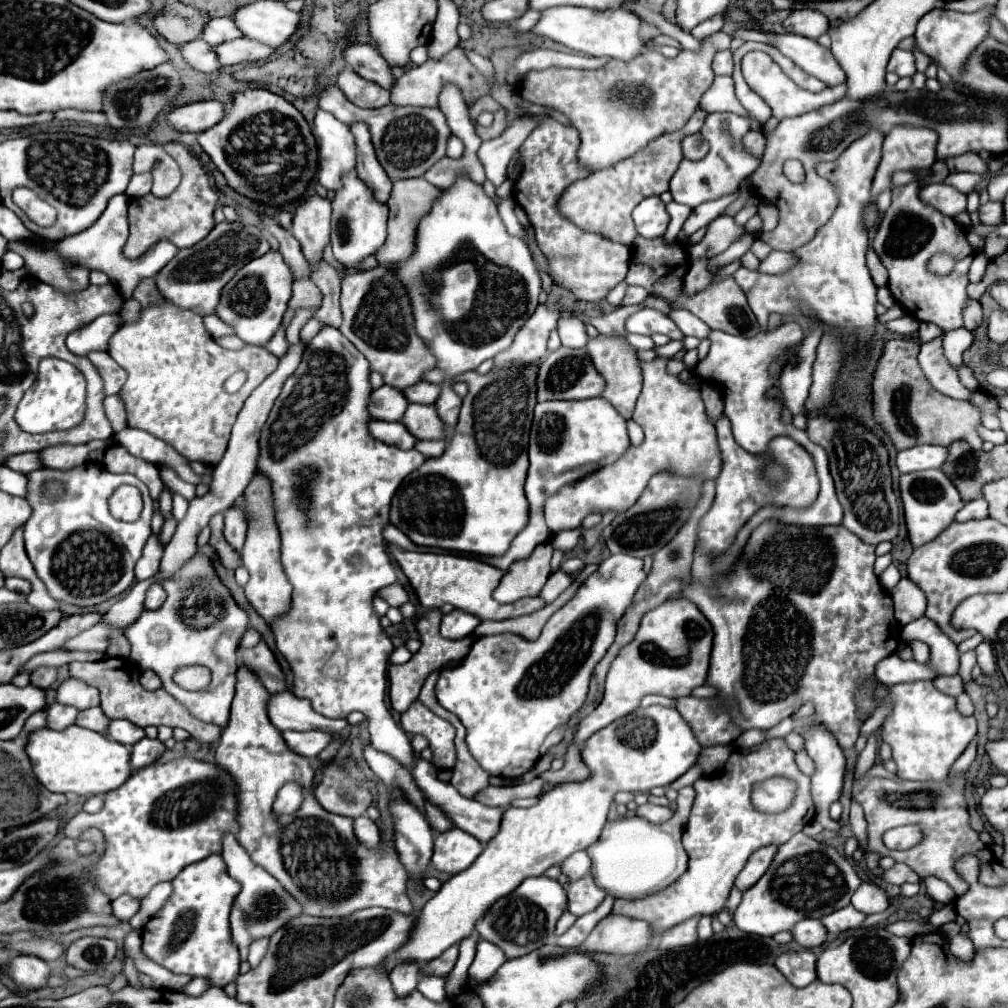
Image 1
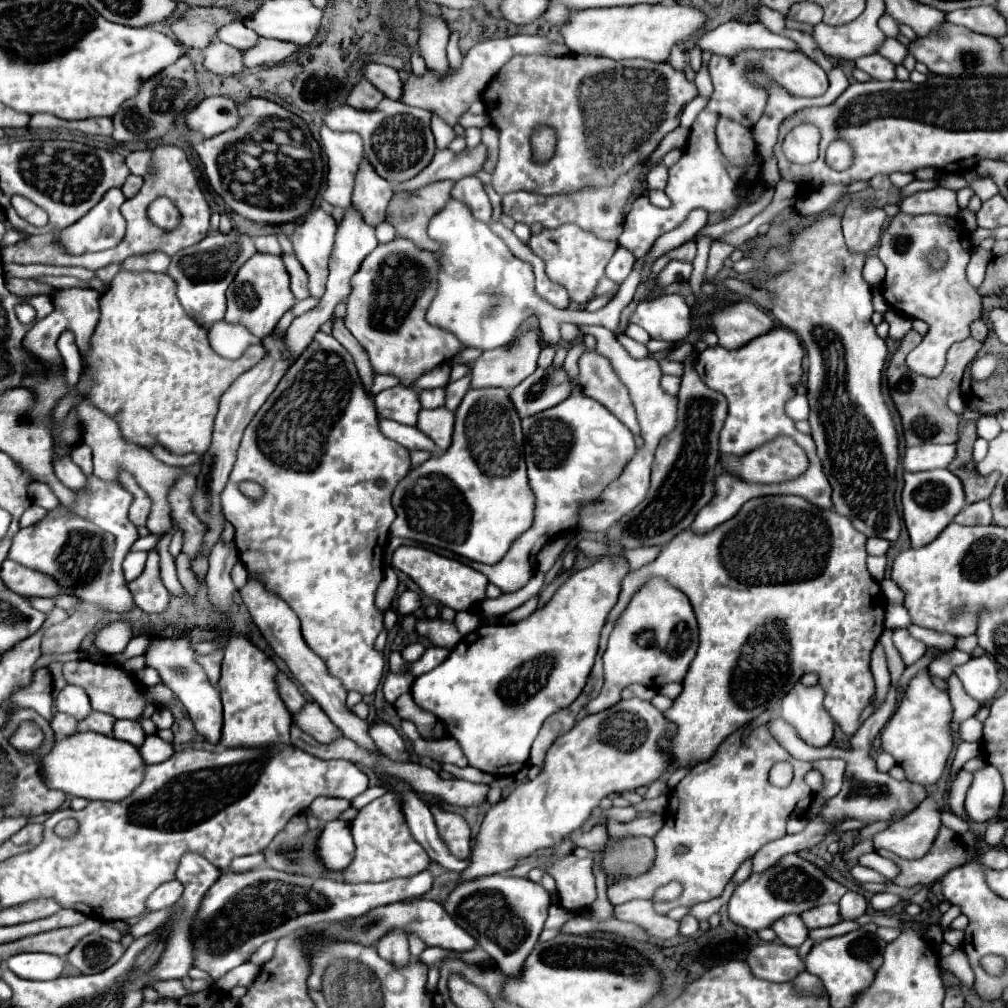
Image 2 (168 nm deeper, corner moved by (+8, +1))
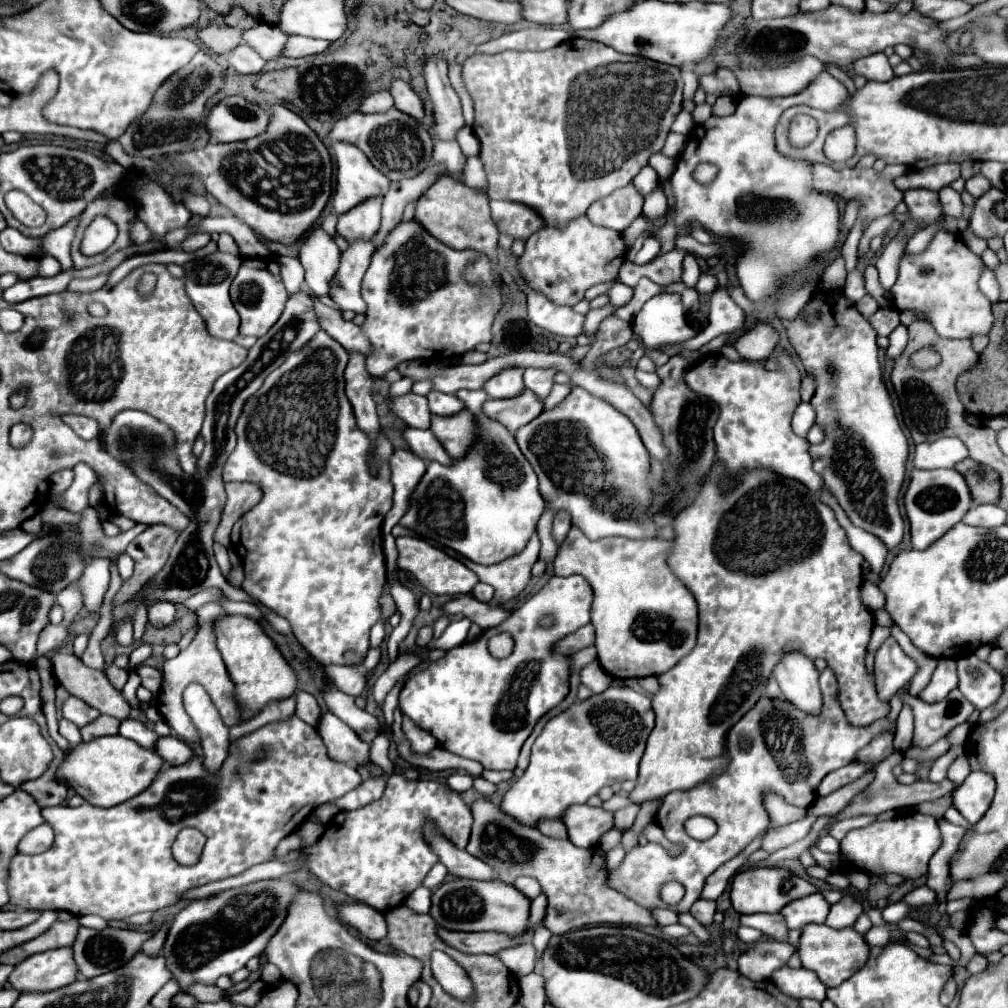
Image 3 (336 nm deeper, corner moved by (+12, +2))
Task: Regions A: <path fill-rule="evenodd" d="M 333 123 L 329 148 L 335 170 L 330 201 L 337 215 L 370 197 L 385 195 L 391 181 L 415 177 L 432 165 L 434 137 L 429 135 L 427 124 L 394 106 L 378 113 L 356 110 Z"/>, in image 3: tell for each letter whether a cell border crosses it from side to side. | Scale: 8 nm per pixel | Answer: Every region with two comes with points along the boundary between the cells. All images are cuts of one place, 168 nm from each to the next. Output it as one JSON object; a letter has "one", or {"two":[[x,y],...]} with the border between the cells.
{"A":{"two":[[330,142],[334,140],[350,141],[390,181]]}}

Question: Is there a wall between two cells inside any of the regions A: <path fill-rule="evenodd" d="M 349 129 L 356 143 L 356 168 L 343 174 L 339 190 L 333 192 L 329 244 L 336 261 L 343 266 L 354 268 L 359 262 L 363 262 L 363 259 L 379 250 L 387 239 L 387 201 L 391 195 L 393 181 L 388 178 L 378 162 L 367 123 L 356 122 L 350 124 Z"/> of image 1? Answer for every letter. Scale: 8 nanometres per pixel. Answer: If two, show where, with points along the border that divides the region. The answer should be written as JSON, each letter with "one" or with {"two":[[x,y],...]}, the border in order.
{"A":{"two":[[355,169],[357,175],[372,194],[379,201],[386,202]]}}

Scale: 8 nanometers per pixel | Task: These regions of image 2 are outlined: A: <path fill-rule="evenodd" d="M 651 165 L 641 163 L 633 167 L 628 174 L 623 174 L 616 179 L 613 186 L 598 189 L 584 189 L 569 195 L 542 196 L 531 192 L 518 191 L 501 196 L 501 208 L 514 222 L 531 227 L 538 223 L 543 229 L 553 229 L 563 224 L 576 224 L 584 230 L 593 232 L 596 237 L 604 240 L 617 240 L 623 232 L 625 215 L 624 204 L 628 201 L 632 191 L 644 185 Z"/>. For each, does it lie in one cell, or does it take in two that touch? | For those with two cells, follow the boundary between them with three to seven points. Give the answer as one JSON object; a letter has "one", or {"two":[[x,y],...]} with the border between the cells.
{"A":"one"}

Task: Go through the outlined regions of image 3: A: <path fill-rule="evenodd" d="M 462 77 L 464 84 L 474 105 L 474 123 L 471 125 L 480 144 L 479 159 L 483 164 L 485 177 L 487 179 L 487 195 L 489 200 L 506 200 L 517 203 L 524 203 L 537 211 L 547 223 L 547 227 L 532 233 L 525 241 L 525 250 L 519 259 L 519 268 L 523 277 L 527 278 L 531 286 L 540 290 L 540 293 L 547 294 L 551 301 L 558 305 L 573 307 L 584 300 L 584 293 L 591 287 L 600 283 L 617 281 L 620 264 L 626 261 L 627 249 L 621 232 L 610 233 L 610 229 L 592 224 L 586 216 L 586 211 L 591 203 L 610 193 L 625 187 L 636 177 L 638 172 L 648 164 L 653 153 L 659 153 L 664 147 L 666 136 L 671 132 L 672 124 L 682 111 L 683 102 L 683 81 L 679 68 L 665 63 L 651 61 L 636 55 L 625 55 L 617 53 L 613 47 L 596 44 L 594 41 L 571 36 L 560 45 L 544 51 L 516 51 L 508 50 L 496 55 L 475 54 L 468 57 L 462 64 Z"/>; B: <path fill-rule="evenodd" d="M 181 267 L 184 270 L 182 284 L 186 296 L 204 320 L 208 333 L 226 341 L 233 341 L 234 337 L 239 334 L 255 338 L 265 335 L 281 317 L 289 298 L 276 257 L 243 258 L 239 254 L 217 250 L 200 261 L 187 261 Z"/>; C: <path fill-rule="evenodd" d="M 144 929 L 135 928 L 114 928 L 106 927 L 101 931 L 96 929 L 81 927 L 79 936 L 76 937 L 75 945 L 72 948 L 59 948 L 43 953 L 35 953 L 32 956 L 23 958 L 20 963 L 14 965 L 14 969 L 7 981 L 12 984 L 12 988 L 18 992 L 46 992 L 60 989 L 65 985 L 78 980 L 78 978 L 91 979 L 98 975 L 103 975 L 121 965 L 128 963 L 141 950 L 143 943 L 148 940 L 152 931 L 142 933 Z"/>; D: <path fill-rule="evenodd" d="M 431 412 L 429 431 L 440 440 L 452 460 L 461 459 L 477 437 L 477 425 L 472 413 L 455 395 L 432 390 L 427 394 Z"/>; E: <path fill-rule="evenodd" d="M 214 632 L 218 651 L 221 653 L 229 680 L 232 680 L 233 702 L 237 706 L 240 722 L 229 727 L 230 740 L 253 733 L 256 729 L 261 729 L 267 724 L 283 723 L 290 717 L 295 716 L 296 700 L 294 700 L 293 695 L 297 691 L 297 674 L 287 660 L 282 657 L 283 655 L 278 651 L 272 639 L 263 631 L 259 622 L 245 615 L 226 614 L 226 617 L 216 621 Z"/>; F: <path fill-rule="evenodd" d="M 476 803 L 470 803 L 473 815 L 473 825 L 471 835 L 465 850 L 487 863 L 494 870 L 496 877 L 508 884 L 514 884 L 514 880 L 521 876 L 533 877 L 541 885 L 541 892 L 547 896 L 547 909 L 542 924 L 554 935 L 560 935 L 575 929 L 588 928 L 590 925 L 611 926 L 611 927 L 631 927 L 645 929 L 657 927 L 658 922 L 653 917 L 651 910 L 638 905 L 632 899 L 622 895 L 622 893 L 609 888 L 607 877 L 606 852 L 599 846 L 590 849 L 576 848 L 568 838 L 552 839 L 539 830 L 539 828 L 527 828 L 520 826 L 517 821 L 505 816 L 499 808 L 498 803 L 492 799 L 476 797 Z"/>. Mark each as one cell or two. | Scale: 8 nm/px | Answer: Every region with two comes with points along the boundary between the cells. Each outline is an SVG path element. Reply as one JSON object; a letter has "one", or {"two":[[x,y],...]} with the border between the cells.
{"A":{"two":[[585,214],[575,216],[563,225],[547,226]]},"B":{"two":[[243,258],[228,288],[228,296],[239,319],[239,333]]},"C":{"two":[[72,948],[72,957],[78,971],[78,977]]},"D":{"two":[[464,410],[462,409],[445,416],[431,414]]},"E":{"two":[[292,697],[271,702],[256,716],[244,723],[240,723]]},"F":"one"}

